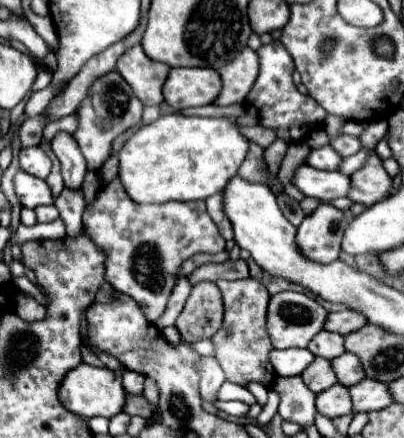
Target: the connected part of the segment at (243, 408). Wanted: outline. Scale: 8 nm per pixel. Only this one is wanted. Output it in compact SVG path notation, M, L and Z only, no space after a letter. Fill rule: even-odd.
M217 401L214 406L218 411L228 412L234 416L246 416L249 411L249 406L240 401Z

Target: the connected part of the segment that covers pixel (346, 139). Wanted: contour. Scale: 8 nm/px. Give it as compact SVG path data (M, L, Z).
M342 134L342 136L338 136L336 140L332 140L330 142L330 146L340 154L340 156L352 156L352 154L356 154L358 150L360 150L360 138L358 136L350 136L350 134Z

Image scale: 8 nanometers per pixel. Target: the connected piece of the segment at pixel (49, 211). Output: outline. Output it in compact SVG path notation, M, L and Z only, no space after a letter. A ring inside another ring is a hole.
M36 206L34 212L36 212L38 222L52 222L52 220L58 218L58 210L56 210L56 206Z

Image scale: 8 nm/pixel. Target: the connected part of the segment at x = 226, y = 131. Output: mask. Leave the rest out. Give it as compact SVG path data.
M160 116L130 136L116 154L120 158L120 180L134 202L206 200L230 182L248 154L250 142L240 130L242 124L228 118Z

